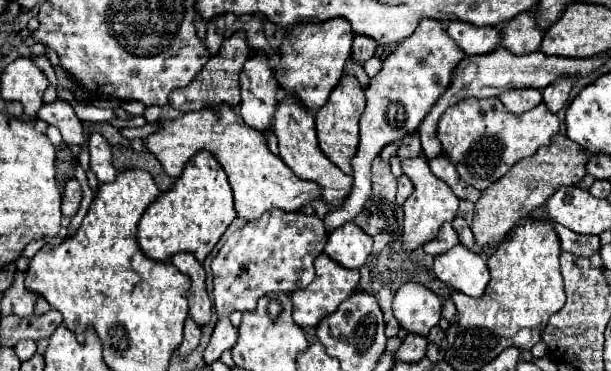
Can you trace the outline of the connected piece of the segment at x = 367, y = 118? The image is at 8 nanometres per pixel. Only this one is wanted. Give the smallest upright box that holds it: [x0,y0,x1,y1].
[324,18,464,232]

